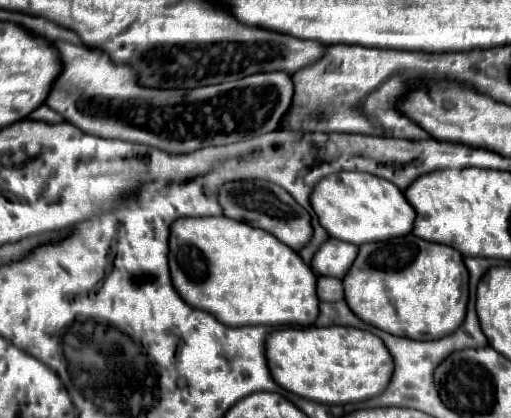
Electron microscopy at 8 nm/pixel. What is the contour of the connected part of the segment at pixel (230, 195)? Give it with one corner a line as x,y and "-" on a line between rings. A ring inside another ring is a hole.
254,179
254,181
230,181
224,183
224,187
218,187
218,203
222,207
222,213
230,219
254,225
258,229
264,229
272,235
276,235
278,241
288,245
294,251
300,251
310,237
312,237
312,225
310,225
310,215
292,199
288,191
282,187

